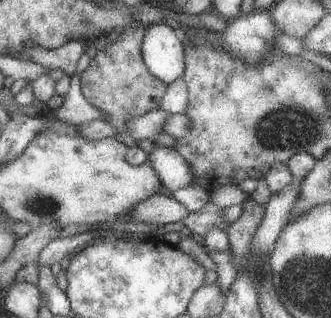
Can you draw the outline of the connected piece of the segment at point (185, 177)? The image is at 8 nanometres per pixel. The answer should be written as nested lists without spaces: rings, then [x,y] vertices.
[[[159,146],[151,151],[146,150],[146,153],[151,171],[168,190],[176,190],[193,183],[193,173],[189,165],[173,149]]]

